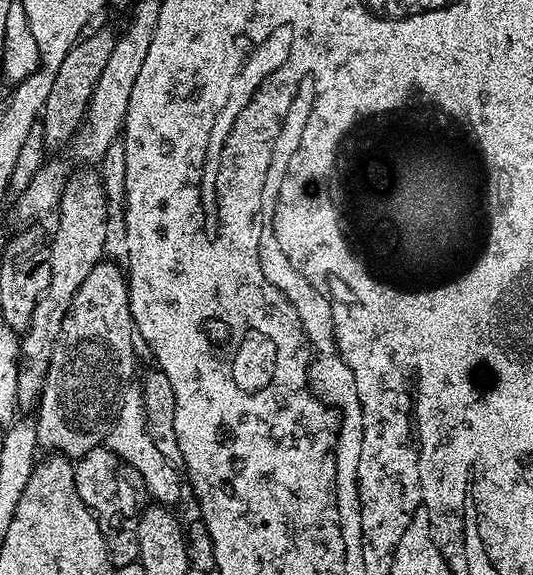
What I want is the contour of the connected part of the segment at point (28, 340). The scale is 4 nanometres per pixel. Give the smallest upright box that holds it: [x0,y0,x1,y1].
[17,168,109,408]

